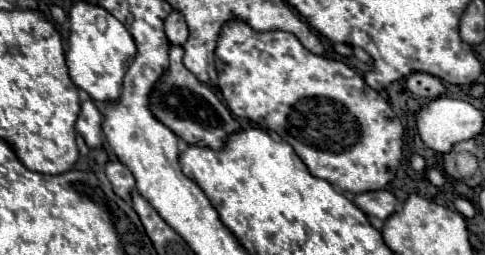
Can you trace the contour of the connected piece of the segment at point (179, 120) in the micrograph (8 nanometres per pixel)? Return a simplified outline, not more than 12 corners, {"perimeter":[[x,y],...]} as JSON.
{"perimeter":[[169,48],[151,110],[187,144],[219,148],[231,112]]}

